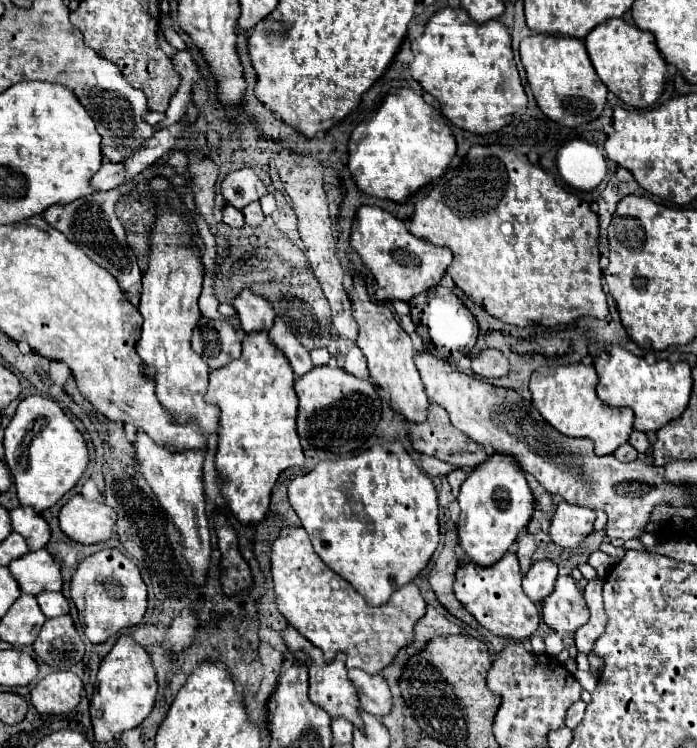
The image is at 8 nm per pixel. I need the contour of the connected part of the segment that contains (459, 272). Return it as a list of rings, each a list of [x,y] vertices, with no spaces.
[[[496,144],[496,146],[472,146],[470,152],[466,154],[466,158],[462,160],[462,164],[458,164],[456,168],[448,168],[444,172],[444,176],[440,178],[440,182],[432,188],[432,192],[416,204],[416,212],[410,220],[410,232],[416,238],[422,238],[430,244],[450,248],[452,254],[454,254],[454,260],[448,266],[448,274],[452,276],[454,284],[466,296],[470,296],[476,304],[482,304],[488,314],[492,314],[494,318],[498,318],[506,324],[518,327],[528,327],[532,324],[556,326],[556,324],[572,322],[580,316],[594,316],[594,318],[606,318],[608,316],[606,294],[602,290],[602,270],[600,270],[600,264],[598,264],[598,260],[600,260],[600,252],[598,252],[598,216],[590,210],[588,202],[580,200],[572,192],[558,186],[552,174],[544,172],[540,166],[530,164],[526,160],[526,156],[522,156],[520,152],[514,152],[510,146],[500,146],[500,144]]]

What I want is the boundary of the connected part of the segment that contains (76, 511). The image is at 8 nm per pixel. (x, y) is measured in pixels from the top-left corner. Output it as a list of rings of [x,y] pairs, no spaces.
[[[82,494],[70,498],[60,510],[62,532],[80,544],[104,542],[112,536],[116,512],[104,502],[88,502]]]

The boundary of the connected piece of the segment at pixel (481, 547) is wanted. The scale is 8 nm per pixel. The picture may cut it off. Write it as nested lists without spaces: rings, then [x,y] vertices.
[[[492,454],[484,464],[478,464],[460,488],[460,520],[458,536],[464,552],[480,566],[498,562],[516,540],[518,532],[534,514],[534,496],[522,474],[524,470],[512,456]]]

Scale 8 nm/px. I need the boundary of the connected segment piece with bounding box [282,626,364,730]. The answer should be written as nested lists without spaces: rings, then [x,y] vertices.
[[[288,626],[282,630],[284,632],[284,638],[286,638],[286,644],[290,648],[290,652],[294,654],[296,662],[302,662],[308,666],[308,672],[310,672],[310,700],[314,704],[318,704],[320,708],[324,708],[332,718],[344,718],[348,720],[350,724],[354,724],[356,728],[362,730],[364,722],[360,720],[360,700],[358,700],[358,692],[352,684],[352,680],[348,678],[348,670],[346,670],[346,656],[340,652],[328,666],[324,662],[324,656],[322,656],[322,650],[318,650],[314,644],[310,644],[302,634],[296,632],[296,628]]]

